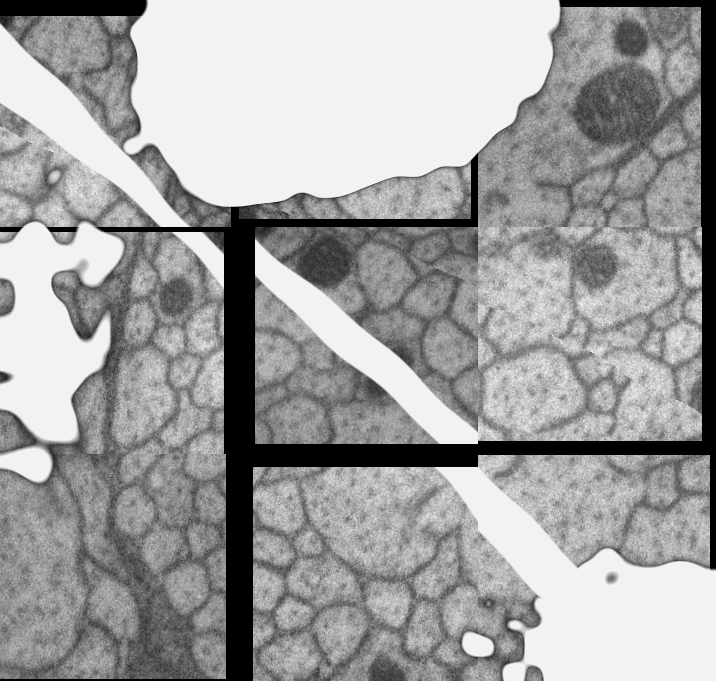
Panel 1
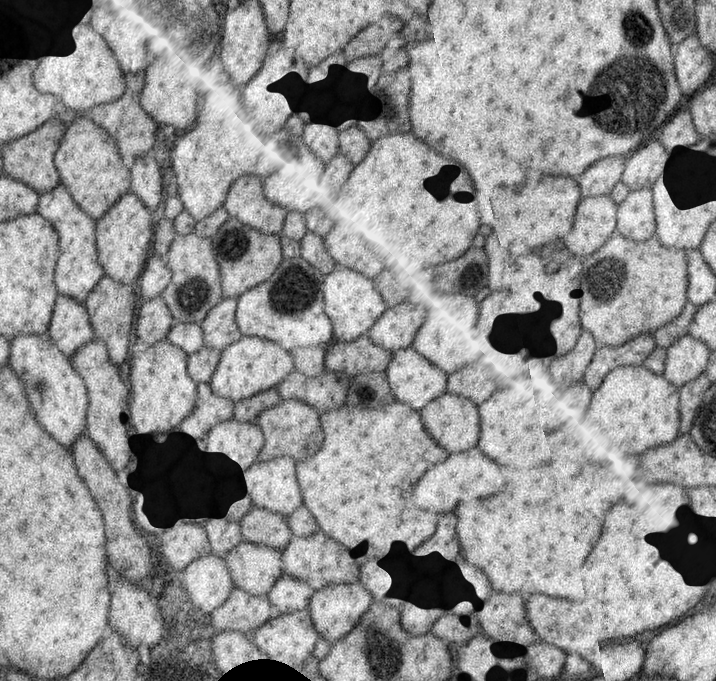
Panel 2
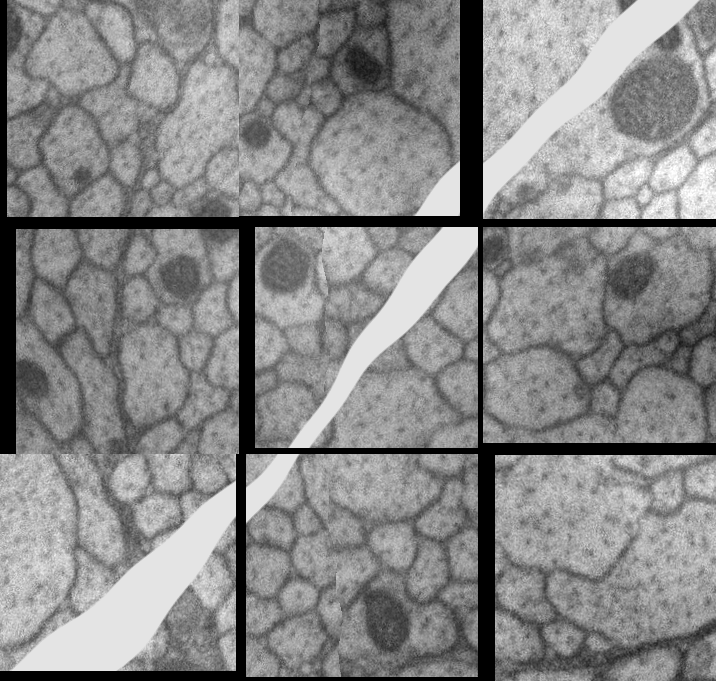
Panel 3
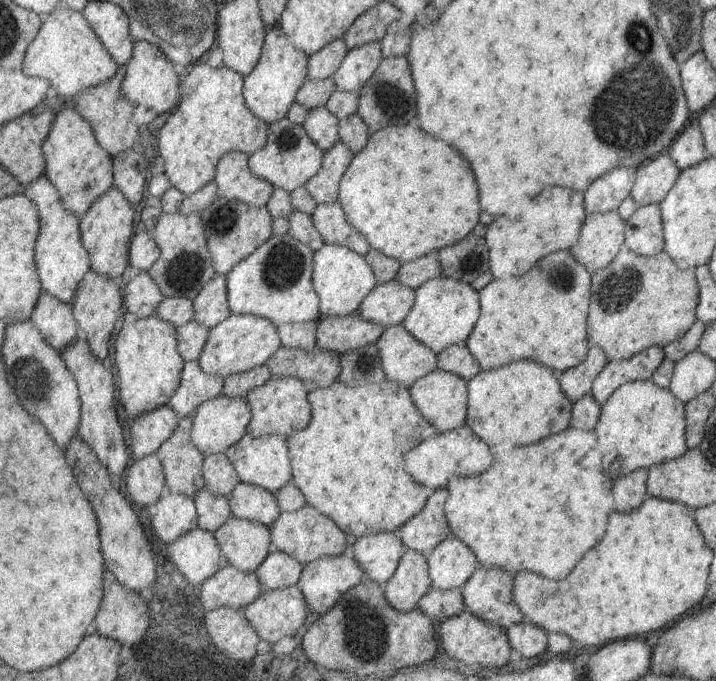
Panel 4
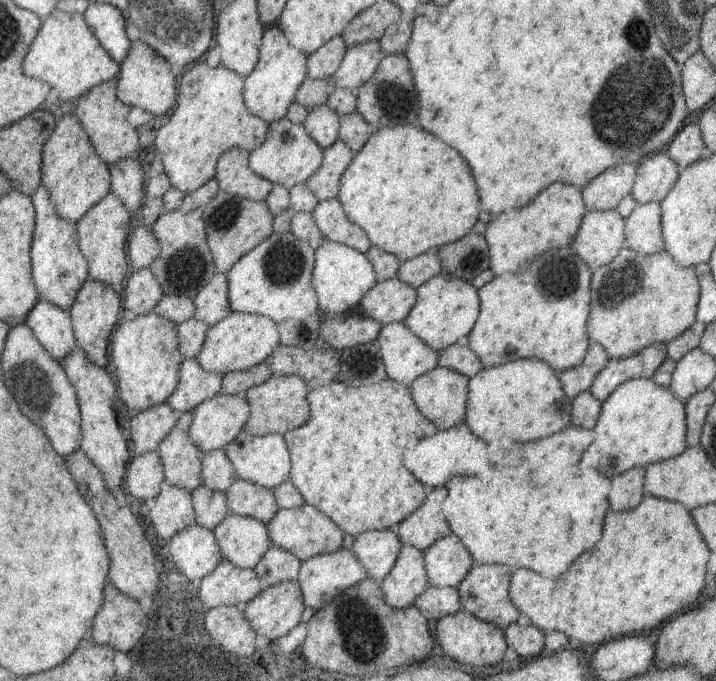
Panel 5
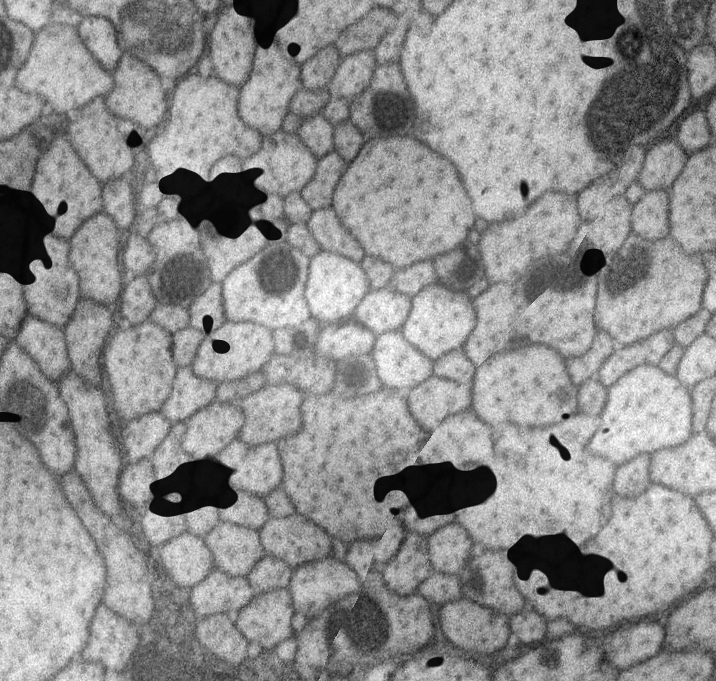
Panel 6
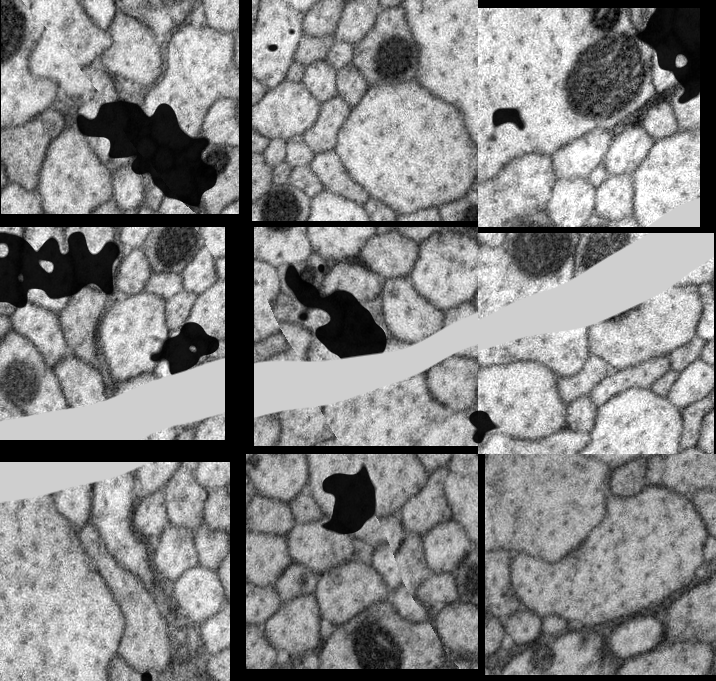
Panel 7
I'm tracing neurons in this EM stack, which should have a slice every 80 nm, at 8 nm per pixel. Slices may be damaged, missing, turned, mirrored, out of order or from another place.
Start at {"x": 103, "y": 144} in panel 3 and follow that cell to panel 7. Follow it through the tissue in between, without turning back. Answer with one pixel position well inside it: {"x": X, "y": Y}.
{"x": 74, "y": 181}

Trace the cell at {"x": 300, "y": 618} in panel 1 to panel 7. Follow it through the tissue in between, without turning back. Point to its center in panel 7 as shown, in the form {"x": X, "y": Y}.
{"x": 295, "y": 582}

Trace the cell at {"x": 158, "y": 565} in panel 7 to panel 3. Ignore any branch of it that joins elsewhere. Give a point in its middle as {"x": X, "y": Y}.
{"x": 158, "y": 512}

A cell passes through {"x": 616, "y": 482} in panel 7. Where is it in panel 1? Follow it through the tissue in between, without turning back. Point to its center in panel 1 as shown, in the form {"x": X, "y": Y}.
{"x": 660, "y": 484}

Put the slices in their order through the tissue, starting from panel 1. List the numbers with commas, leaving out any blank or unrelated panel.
1, 2, 3, 4, 5, 6, 7

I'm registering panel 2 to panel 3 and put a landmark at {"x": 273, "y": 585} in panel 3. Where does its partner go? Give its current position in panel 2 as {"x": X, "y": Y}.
{"x": 263, "y": 581}

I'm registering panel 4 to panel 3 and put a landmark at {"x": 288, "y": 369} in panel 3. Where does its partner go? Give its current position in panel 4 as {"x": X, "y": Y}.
{"x": 281, "y": 367}

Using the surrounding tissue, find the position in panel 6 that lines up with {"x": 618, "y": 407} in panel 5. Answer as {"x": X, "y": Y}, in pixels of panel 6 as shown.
{"x": 624, "y": 396}

